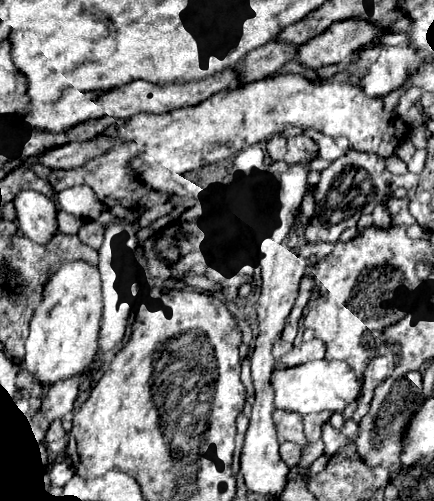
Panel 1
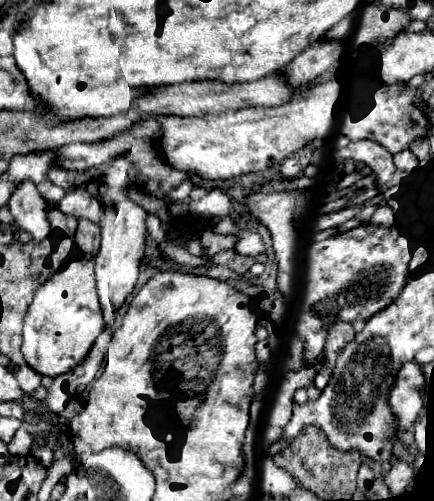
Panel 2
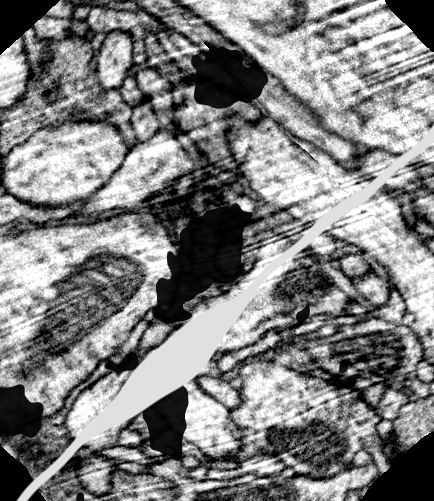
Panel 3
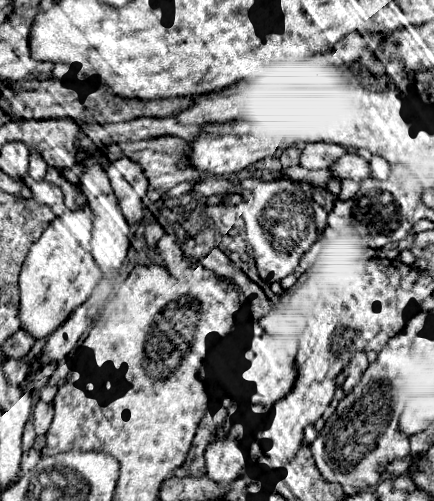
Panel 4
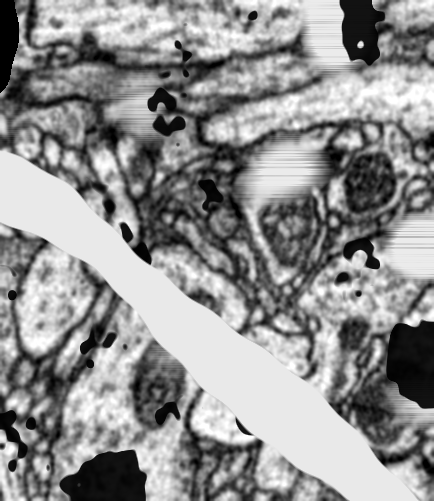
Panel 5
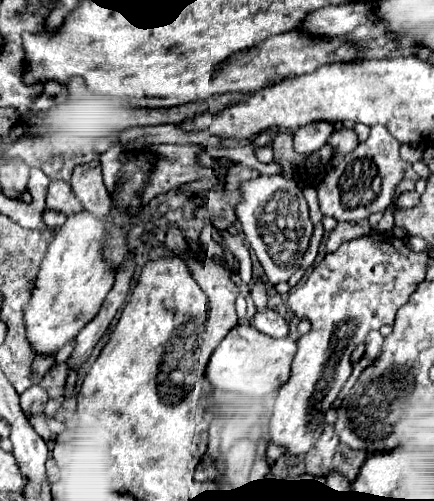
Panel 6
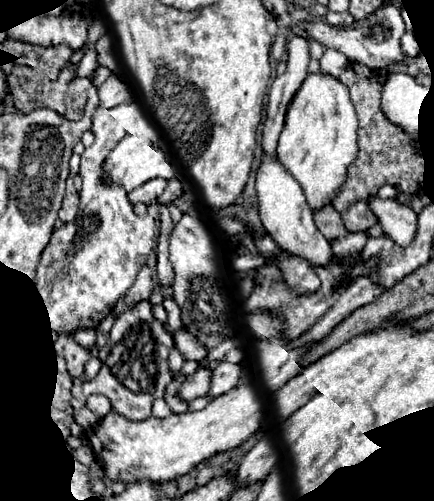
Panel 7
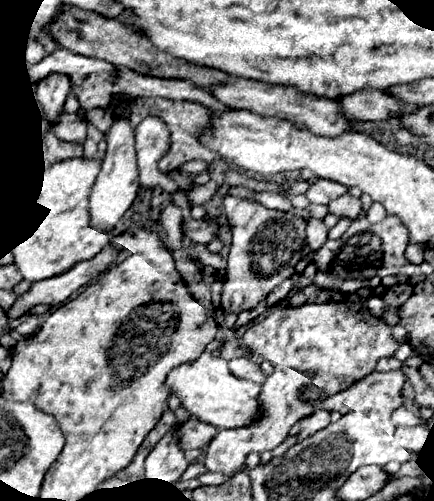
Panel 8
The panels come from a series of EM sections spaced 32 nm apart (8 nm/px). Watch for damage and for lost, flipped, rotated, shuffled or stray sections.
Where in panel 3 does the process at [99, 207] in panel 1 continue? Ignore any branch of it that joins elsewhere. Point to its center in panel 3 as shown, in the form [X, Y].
[155, 88]

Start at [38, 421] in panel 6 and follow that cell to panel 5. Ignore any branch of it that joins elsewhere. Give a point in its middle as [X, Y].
[27, 437]

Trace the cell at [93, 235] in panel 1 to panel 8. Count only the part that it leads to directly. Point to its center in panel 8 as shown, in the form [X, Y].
[95, 145]

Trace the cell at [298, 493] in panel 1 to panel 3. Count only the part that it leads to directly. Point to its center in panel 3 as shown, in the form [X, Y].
[93, 476]

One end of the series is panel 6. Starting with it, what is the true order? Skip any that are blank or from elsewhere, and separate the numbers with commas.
6, 5, 4, 8, 7, 2, 3, 1

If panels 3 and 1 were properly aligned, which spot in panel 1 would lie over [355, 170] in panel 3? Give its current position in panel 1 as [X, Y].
[253, 83]

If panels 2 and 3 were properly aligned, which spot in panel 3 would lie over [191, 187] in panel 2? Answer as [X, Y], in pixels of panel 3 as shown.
[238, 182]

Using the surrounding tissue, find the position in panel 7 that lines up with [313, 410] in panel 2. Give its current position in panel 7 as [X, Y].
[75, 133]

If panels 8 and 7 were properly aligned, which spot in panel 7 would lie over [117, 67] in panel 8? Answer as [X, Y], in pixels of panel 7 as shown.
[375, 296]

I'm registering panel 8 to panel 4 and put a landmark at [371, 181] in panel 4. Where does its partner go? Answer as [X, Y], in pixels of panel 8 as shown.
[365, 222]

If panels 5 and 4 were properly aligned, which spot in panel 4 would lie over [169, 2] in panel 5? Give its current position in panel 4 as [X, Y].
[181, 34]

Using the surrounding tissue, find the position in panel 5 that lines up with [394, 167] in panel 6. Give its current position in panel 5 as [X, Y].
[407, 165]

